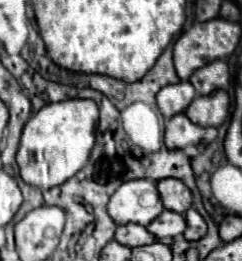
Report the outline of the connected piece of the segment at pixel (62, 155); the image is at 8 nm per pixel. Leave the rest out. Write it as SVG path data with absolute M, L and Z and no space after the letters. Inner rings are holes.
M63 100L47 104L31 116L21 134L17 164L23 182L49 190L75 176L89 160L95 146L95 128L99 124L99 108L93 100Z

